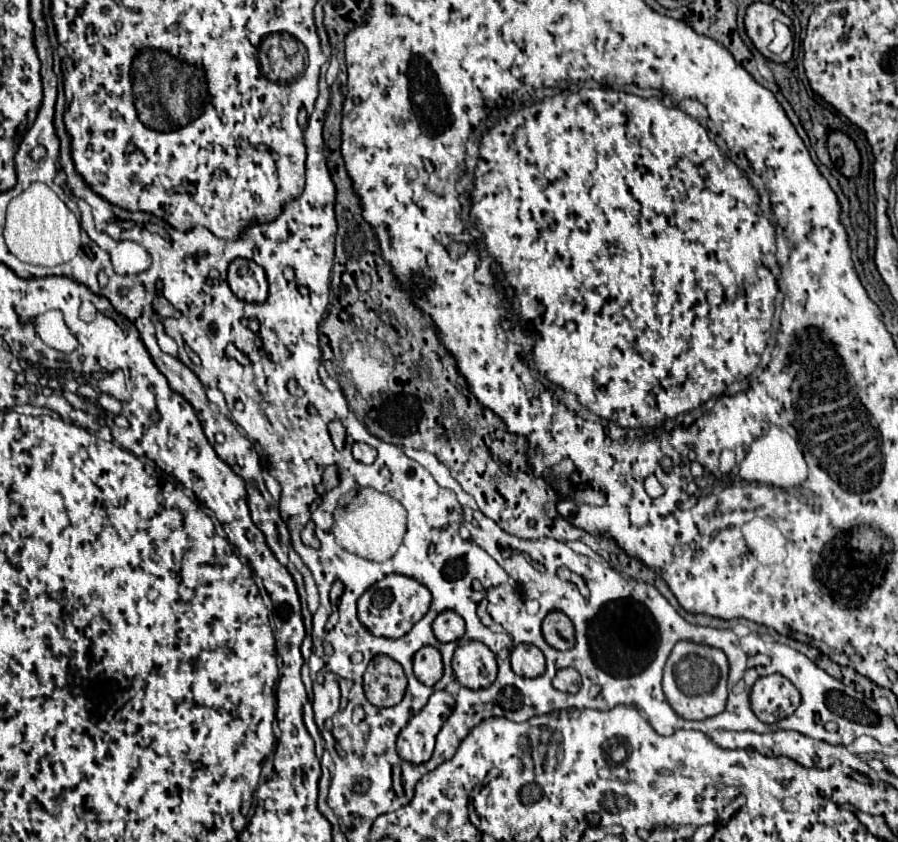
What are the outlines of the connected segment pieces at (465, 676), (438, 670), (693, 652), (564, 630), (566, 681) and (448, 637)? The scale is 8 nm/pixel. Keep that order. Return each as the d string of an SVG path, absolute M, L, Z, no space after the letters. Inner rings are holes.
M465 641L453 655L453 673L467 689L485 689L497 677L495 653L479 641Z
M423 647L415 653L415 677L423 683L433 687L441 675L443 675L443 663L441 663L441 653L435 647Z
M679 641L673 647L663 669L663 693L671 709L683 719L709 719L725 709L727 675L729 661L721 649L693 641Z
M559 611L549 613L543 621L543 637L553 649L571 649L575 645L575 631L571 619Z
M559 669L553 679L553 687L563 693L577 693L581 687L581 677L575 669Z
M443 611L433 621L433 633L441 643L457 641L465 635L465 621L455 611Z

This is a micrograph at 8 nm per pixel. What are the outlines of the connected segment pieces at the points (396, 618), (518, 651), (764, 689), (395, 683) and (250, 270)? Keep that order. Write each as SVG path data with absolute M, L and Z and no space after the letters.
M405 575L383 577L375 585L371 585L357 601L359 621L373 635L389 637L389 639L399 639L407 631L411 631L411 627L429 611L429 605L431 605L429 589L425 585L421 585L419 581L415 581L413 577L405 577Z
M517 645L511 653L511 667L521 677L539 677L545 673L545 657L535 645Z
M767 675L755 683L751 691L751 707L763 723L777 723L789 717L801 703L795 685L783 675Z
M387 655L373 657L363 679L365 695L375 707L393 707L401 703L407 689L407 677L403 673L403 667Z
M235 259L229 265L227 283L239 299L249 303L263 303L269 293L265 271L251 259Z

